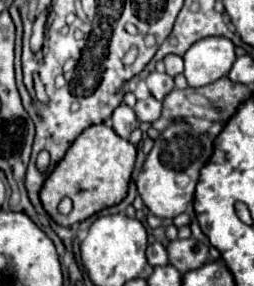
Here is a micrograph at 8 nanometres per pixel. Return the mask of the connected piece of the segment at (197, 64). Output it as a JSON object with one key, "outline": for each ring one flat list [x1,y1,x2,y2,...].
{"outline":[[207,37,197,41,185,55,185,71,189,87,201,87,229,73,235,55,235,45,227,37]]}

